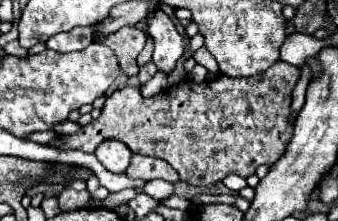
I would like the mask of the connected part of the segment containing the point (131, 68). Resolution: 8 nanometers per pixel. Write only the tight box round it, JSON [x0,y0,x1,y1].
[93,25,145,77]

